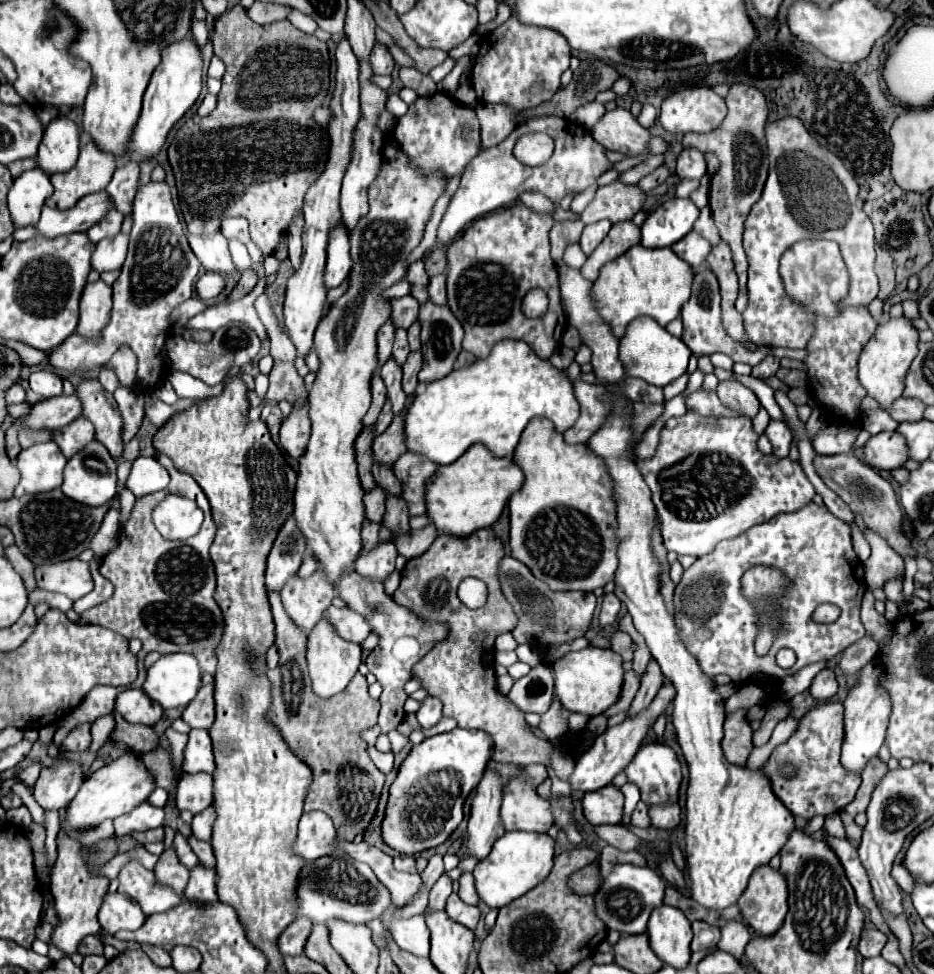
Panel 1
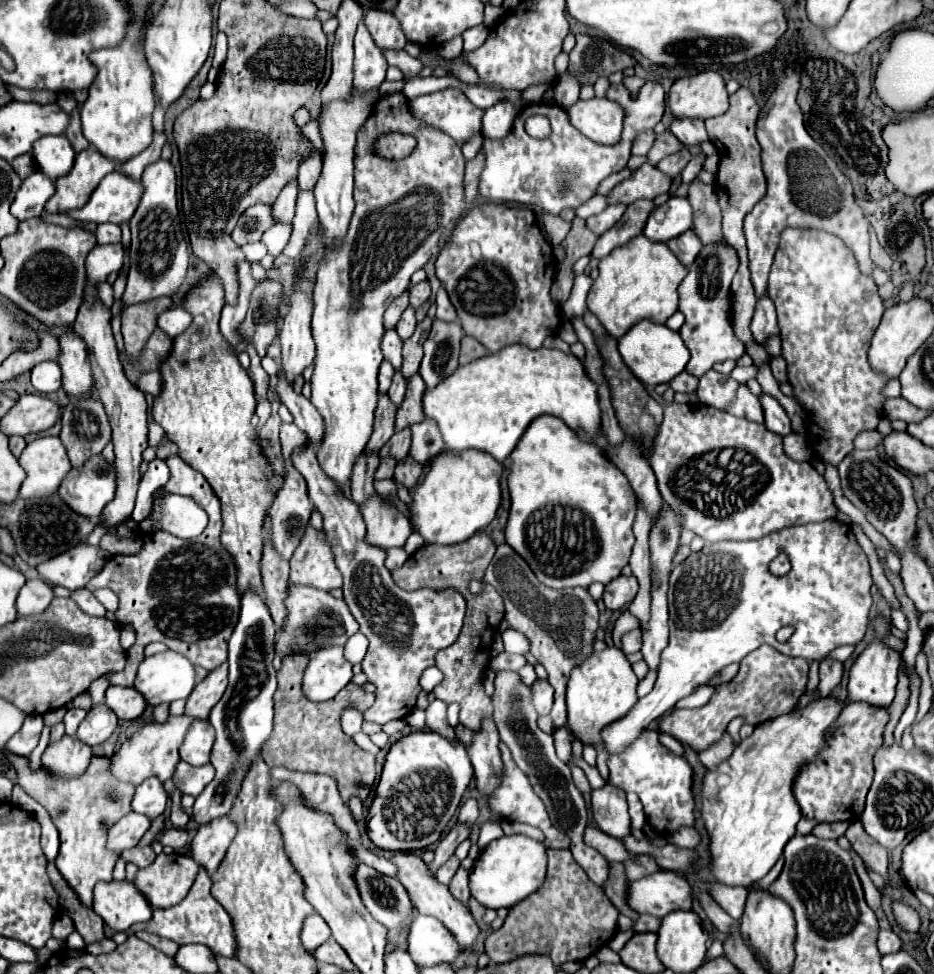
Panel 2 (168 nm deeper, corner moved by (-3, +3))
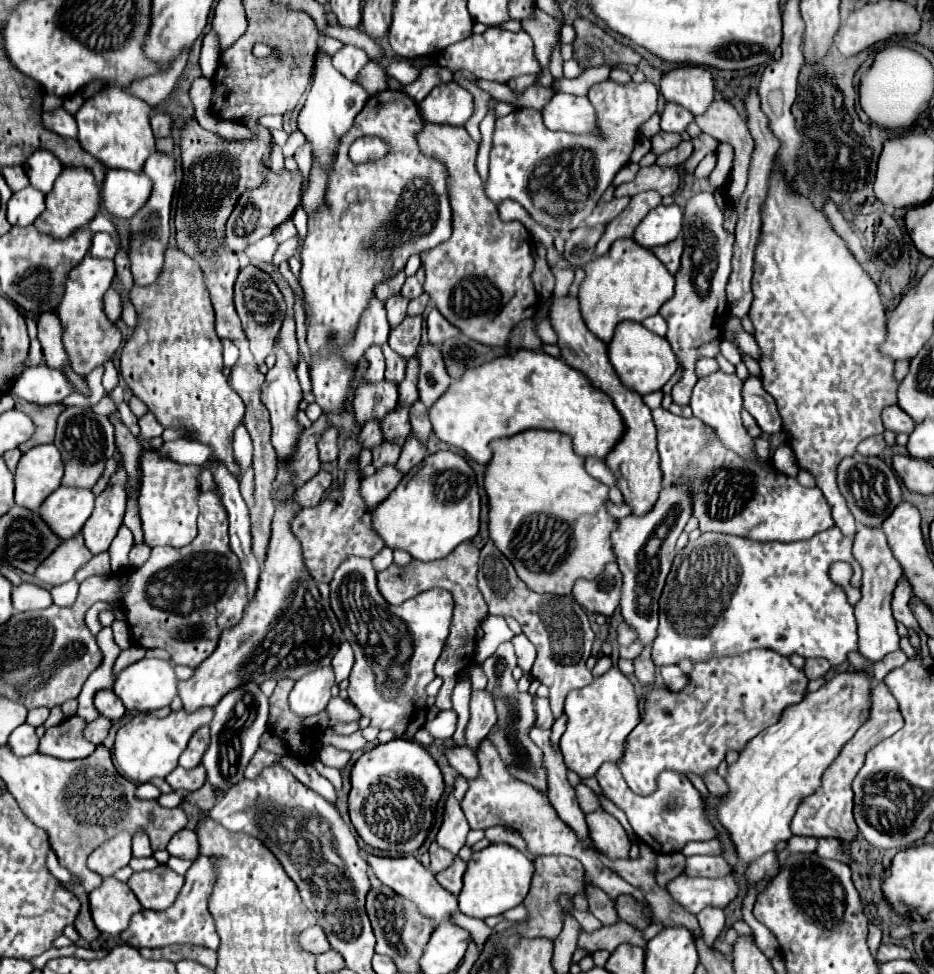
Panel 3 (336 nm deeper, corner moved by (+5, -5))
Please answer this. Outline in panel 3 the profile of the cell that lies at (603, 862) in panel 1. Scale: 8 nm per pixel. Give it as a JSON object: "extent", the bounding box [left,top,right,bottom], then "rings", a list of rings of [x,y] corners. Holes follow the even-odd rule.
{"extent":[656,852,684,886],"rings":[[[680,852],[658,854],[656,858],[656,884],[664,886],[668,880],[680,876],[684,870],[684,856]]]}

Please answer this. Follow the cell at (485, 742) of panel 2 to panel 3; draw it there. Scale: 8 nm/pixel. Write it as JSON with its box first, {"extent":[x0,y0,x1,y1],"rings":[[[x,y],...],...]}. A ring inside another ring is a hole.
{"extent":[464,690,496,750],"rings":[[[486,690],[482,692],[472,692],[470,700],[470,720],[464,732],[466,746],[470,750],[478,750],[480,742],[488,736],[492,726],[496,724],[496,710],[492,708],[492,698],[488,696]]]}

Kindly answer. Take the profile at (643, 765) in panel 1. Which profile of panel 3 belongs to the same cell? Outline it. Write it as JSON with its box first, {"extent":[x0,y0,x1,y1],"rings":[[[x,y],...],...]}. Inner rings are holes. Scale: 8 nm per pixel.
{"extent":[596,762,716,854],"rings":[[[604,762],[600,770],[596,772],[596,778],[600,782],[600,788],[608,800],[612,800],[624,814],[628,816],[628,822],[636,836],[648,844],[658,854],[668,852],[680,852],[686,842],[692,840],[710,840],[716,836],[716,830],[712,824],[706,822],[704,816],[704,802],[702,794],[692,786],[692,782],[680,774],[664,770],[658,776],[658,788],[650,796],[638,796],[634,794],[628,784],[624,782],[624,776],[616,762]]]}

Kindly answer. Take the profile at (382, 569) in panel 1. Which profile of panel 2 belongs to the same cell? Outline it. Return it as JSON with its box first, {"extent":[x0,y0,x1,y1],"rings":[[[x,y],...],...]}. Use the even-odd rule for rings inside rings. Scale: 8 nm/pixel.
{"extent":[358,494,412,550],"rings":[[[382,494],[368,496],[358,508],[368,528],[368,542],[374,546],[384,550],[404,546],[406,538],[412,534],[408,518]]]}

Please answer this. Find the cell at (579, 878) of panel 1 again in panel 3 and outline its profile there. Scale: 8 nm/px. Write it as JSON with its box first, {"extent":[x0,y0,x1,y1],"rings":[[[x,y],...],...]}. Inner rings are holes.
{"extent":[614,894,648,930],"rings":[[[622,894],[614,900],[616,904],[616,910],[618,910],[618,918],[628,922],[630,926],[638,928],[638,930],[644,930],[648,926],[648,920],[644,918],[644,910],[642,910],[642,904],[640,904],[640,920],[638,920],[638,900],[630,894]]]}

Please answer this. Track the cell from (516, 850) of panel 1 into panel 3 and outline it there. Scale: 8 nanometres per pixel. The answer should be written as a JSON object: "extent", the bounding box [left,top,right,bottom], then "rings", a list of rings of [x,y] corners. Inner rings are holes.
{"extent":[458,844,534,920],"rings":[[[490,844],[488,848],[474,852],[468,862],[464,874],[464,888],[458,894],[460,912],[482,920],[488,916],[500,916],[506,910],[522,904],[522,900],[530,890],[532,876],[534,876],[534,864],[526,854],[508,844]]]}

